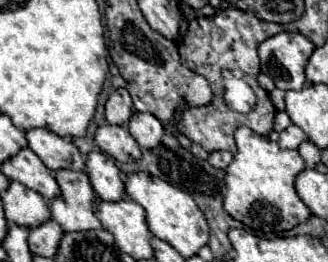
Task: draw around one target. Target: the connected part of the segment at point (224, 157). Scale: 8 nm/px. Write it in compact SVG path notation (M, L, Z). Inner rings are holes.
M214 151L214 153L210 153L208 161L216 169L226 169L232 163L232 153L228 153L228 151Z

